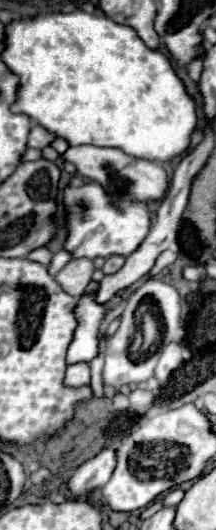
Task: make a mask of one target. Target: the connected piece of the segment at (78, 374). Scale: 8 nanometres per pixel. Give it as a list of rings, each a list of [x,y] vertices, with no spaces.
[[[89,363],[67,365],[67,373],[65,373],[65,385],[67,387],[83,387],[83,385],[89,385],[89,381],[91,381]]]

